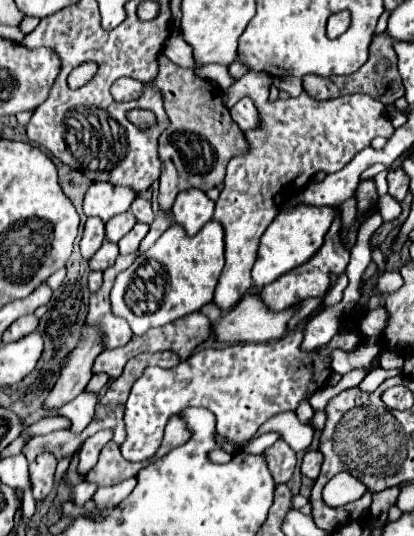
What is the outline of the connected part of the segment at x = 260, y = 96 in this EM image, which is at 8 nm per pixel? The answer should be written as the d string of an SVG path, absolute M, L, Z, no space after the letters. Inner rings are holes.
M247 72L243 78L239 78L235 84L231 84L223 93L224 106L231 109L241 98L250 98L259 108L259 114L263 118L261 126L257 130L247 132L245 136L249 138L251 150L243 156L231 158L227 166L227 176L223 182L221 196L217 198L215 214L213 220L219 220L225 228L225 268L219 276L219 284L215 288L213 304L217 304L223 312L231 310L241 296L251 288L251 268L257 258L257 248L259 248L259 238L267 230L267 226L273 222L277 216L277 206L281 206L287 198L291 198L299 188L303 188L313 174L317 172L339 172L343 166L351 162L351 158L367 148L375 136L393 136L395 128L387 116L387 110L380 100L363 96L363 94L353 94L353 96L341 96L335 100L315 100L309 94L301 94L297 98L289 100L277 100L277 102L267 102L269 100L269 76L267 74L255 74Z

